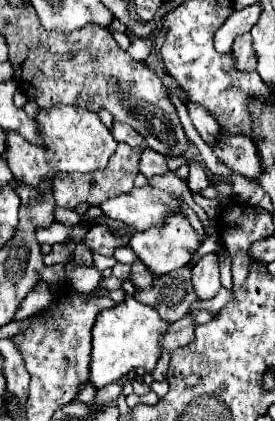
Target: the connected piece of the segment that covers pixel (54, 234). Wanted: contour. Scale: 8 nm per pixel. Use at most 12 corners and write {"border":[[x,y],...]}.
{"border":[[53,222],[48,228],[38,228],[35,236],[40,245],[66,243],[80,239],[88,225],[68,229]]}

